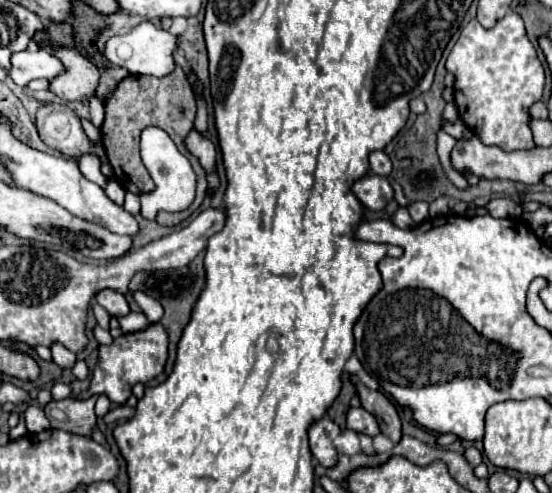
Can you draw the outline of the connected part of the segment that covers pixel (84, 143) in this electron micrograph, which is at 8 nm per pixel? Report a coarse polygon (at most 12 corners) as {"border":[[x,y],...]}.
{"border":[[44,103],[36,113],[40,139],[66,157],[98,155],[114,177],[102,141],[90,141],[66,105]]}

